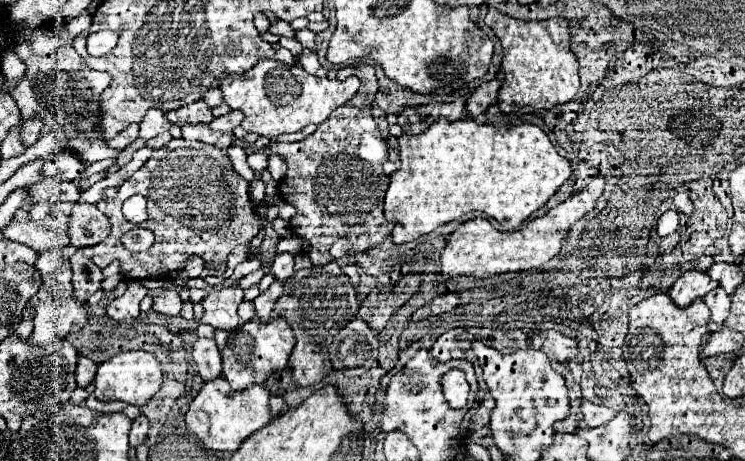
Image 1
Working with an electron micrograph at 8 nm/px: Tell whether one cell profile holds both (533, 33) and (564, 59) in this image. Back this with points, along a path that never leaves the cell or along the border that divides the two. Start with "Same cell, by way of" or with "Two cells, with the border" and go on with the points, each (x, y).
Same cell, by way of (551, 50)

